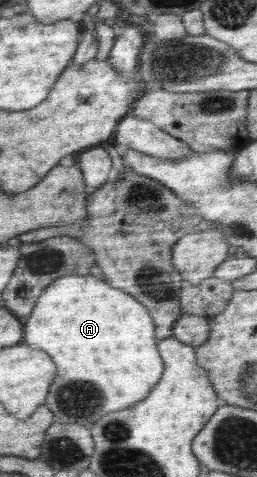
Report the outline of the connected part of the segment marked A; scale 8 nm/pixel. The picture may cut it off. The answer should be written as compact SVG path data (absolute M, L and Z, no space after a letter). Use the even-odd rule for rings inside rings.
M93 275L61 276L51 282L37 298L23 327L23 342L47 352L57 364L57 376L44 402L57 423L80 424L90 429L101 416L131 408L145 400L164 370L157 350L159 340L155 336L154 320L147 308L130 294Z

